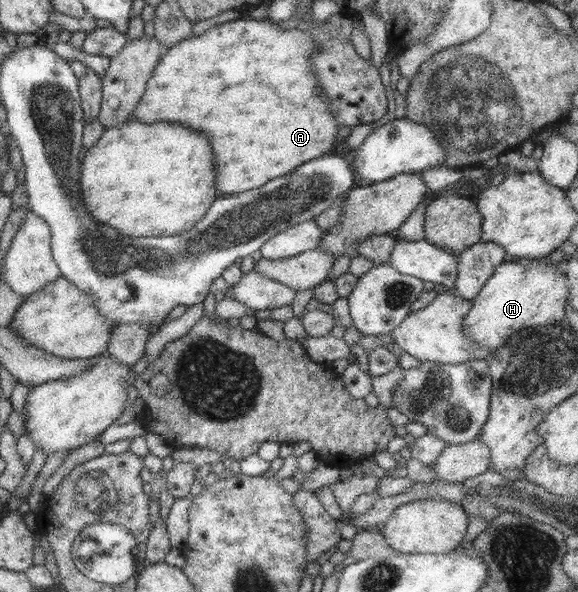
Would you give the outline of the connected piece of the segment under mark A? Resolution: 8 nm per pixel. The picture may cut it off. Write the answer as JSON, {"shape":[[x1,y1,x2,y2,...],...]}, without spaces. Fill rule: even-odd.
{"shape":[[241,16,237,20,226,21,209,29,206,33,198,37,193,36,183,39,180,43,173,45,161,57,158,65,154,68,150,80,148,80,144,95,140,98,136,111,133,113,136,119,146,121,146,123,156,123,156,121,176,121,186,123,188,127,206,133,212,139,212,147,216,153,216,185,221,194,242,193,249,189,256,189,264,185,267,181,275,177,282,177,291,172,291,169,299,168,300,165,306,164,307,161,319,159,325,153,328,153,332,147,336,146,340,137,338,127,341,123,334,117,332,110,329,108,329,101,318,93,317,75,313,72,313,67,309,64,309,59,313,53,317,53,317,39,308,26,297,26,291,29,281,29,275,21,272,20,254,20,253,18]]}

